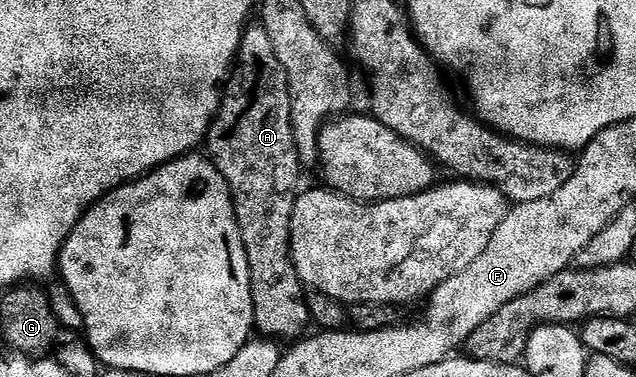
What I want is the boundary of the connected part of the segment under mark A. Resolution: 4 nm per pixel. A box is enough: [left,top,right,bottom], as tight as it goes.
[206,25,310,340]

